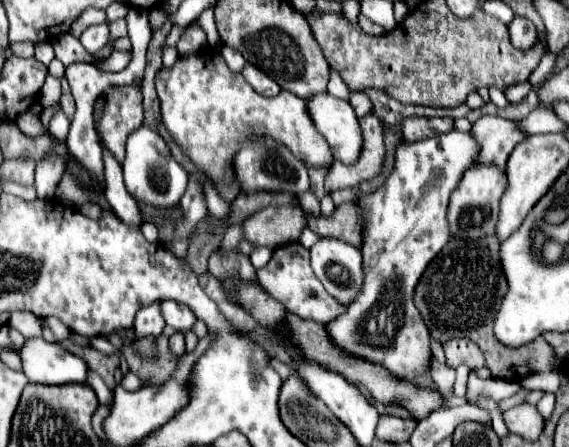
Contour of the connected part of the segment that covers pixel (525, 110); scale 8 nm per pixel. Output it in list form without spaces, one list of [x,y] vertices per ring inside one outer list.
[[[540,84],[538,86],[532,86],[530,94],[520,104],[506,106],[504,110],[500,110],[500,116],[502,118],[508,118],[508,120],[522,120],[522,118],[526,118],[538,106],[538,96],[536,96],[538,94],[538,88],[540,88]]]

